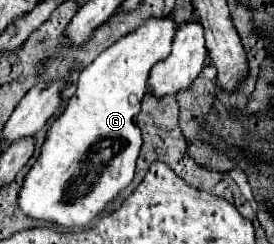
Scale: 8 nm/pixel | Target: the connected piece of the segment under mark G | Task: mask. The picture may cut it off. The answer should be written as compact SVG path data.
M151 16L103 50L79 74L77 92L47 132L43 152L19 192L19 206L27 216L67 228L89 226L131 184L141 148L137 114L147 92L147 78L151 68L169 56L175 32L173 16Z

